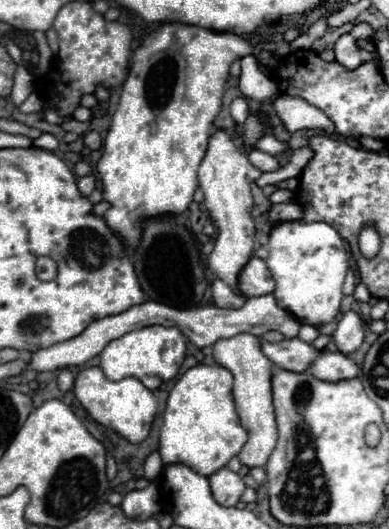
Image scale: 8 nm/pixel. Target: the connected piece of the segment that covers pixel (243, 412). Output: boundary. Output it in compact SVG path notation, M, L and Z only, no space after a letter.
M241 333L231 339L219 339L213 345L213 357L219 365L229 369L235 379L235 383L233 383L235 407L237 407L243 429L249 433L249 441L245 443L245 447L239 453L241 465L245 465L249 469L263 467L277 443L277 425L275 425L275 415L273 415L273 401L271 401L273 363L261 353L259 339L249 333Z

